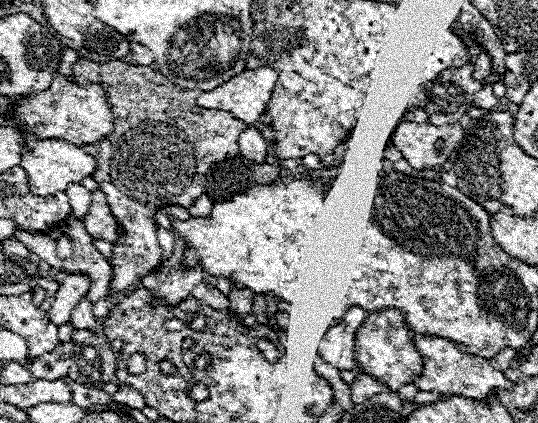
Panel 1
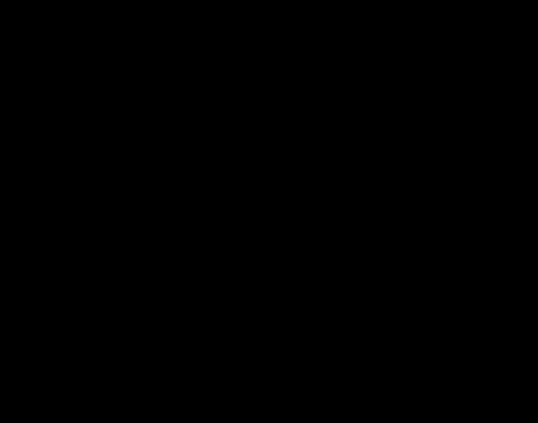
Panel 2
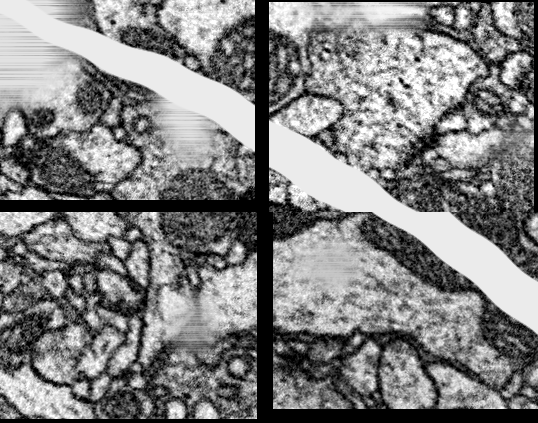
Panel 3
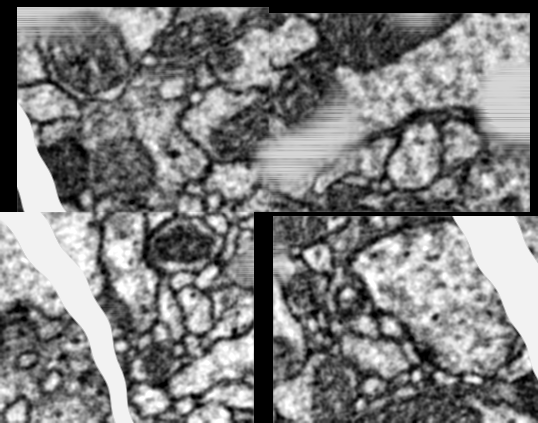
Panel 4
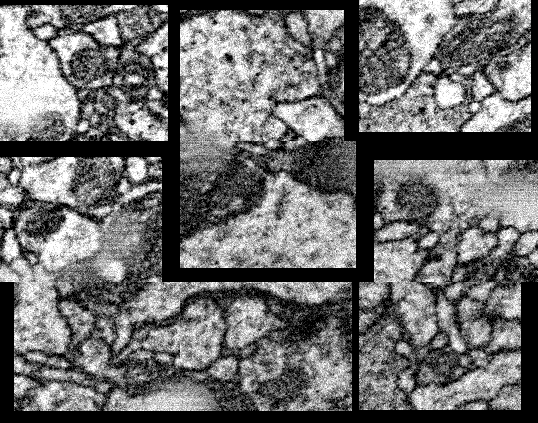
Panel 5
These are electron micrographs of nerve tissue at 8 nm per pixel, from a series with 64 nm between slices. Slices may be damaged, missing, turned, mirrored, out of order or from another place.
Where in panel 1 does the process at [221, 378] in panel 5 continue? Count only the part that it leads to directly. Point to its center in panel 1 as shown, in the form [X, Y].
[365, 387]

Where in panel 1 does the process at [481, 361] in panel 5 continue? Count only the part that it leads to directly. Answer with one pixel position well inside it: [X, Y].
[83, 319]

